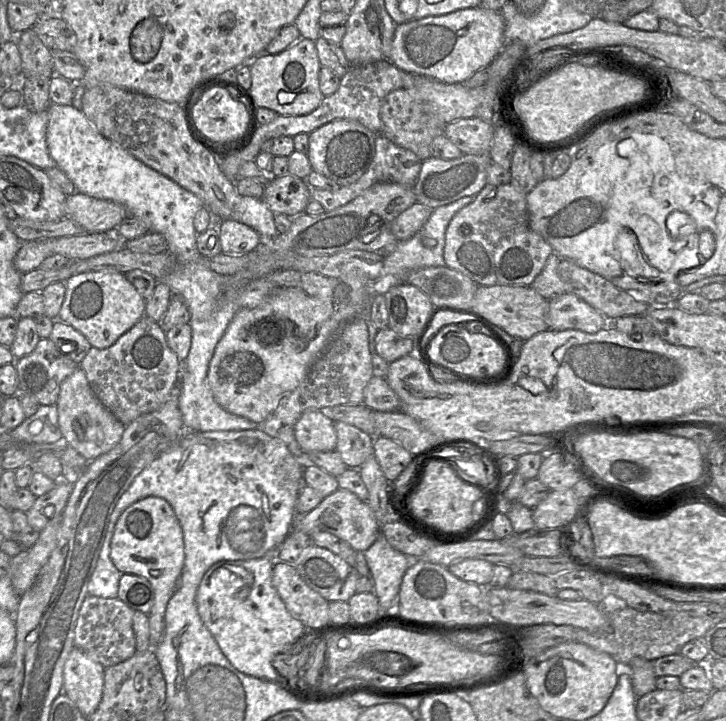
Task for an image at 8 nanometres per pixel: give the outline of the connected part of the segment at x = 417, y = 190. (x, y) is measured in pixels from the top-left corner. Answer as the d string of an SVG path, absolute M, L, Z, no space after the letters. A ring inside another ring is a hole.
M489 153L463 154L450 160L435 157L423 160L418 179L413 186L416 202L435 209L465 196L476 196L488 184L487 167L491 162Z

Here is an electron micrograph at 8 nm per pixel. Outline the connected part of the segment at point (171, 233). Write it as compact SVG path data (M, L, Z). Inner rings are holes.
M51 103L48 111L47 146L50 156L75 186L75 191L88 196L110 200L123 205L129 216L142 221L149 232L162 234L168 244L168 250L175 258L175 267L162 280L170 288L172 295L182 298L190 314L191 344L188 356L179 361L180 397L179 409L183 417L185 431L242 431L252 430L258 424L246 418L234 415L222 408L214 399L208 383L208 369L215 347L224 335L235 314L242 308L253 309L260 306L277 288L266 277L248 282L234 299L222 302L223 275L212 271L206 265L206 257L197 249L193 220L198 210L204 207L203 201L192 192L184 189L170 178L148 167L131 155L118 143L111 141L99 133L89 122L81 110L72 105Z

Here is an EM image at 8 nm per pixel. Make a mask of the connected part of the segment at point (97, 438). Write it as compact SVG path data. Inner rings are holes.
M80 367L62 382L56 407L58 410L58 425L63 441L86 460L96 459L109 452L120 442L125 425L98 400L84 370Z

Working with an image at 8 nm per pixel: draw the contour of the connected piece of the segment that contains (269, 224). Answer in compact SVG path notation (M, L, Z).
M242 196L231 220L253 228L263 240L271 240L279 234L274 223L274 213L263 199Z

